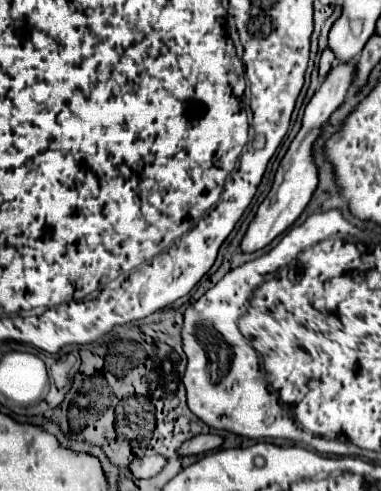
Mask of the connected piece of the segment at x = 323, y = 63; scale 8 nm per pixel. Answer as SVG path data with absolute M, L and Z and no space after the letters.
M325 48L323 54L321 54L321 60L319 60L319 74L325 76L327 70L329 70L333 64L335 64L335 54L333 54L331 48Z

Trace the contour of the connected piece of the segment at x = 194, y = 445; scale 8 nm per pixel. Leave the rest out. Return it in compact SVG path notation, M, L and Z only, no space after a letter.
M199 434L191 440L187 440L181 446L179 454L205 454L205 452L221 448L221 444L223 444L223 438L217 434Z

